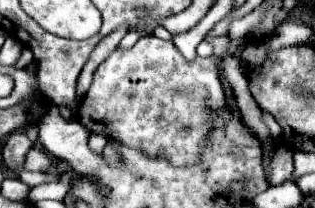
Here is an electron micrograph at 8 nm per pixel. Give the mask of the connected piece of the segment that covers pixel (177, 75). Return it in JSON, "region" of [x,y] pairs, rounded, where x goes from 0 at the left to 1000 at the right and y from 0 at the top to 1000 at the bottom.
{"region":[[[451,178],[419,236],[368,236],[298,351],[298,389],[248,505],[248,582],[298,649],[375,678],[400,707],[444,716],[476,755],[527,755],[559,803],[610,803],[629,784],[654,668],[673,639],[673,563],[698,553],[717,514],[717,457],[692,380],[692,284],[590,293],[552,207],[514,197],[502,178]]]}

